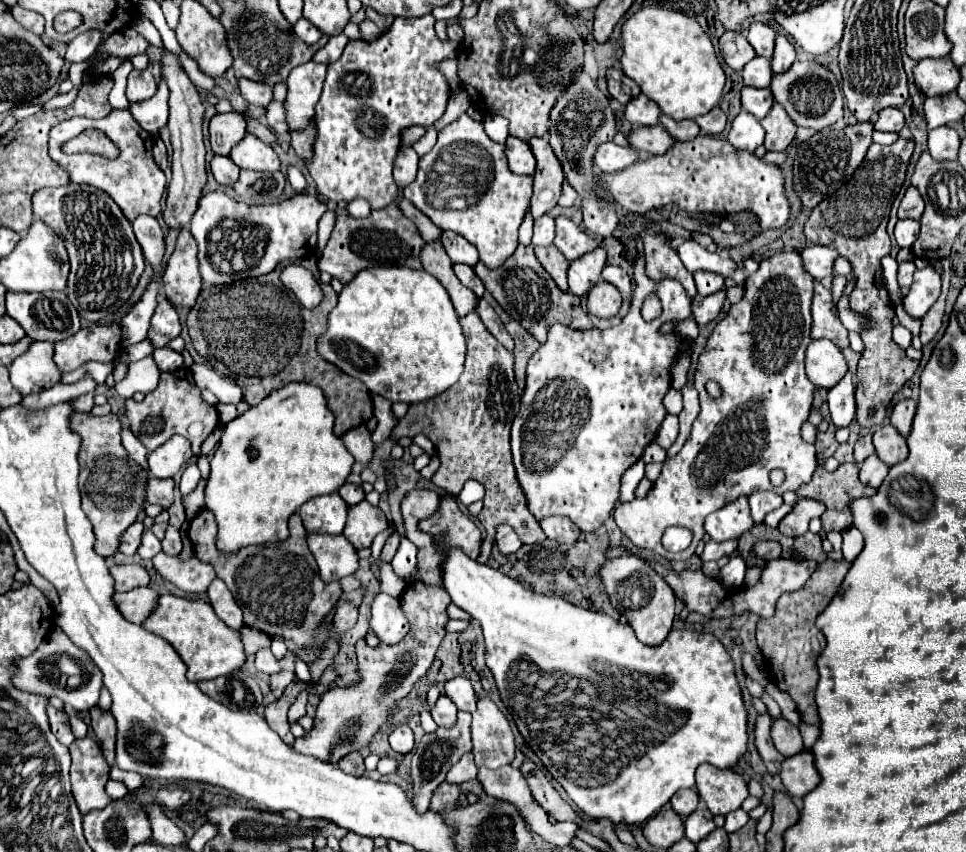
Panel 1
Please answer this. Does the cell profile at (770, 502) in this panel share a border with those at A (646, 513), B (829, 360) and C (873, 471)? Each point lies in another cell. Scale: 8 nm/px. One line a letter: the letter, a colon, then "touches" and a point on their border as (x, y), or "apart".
A: touches (765, 491)
B: apart
C: apart

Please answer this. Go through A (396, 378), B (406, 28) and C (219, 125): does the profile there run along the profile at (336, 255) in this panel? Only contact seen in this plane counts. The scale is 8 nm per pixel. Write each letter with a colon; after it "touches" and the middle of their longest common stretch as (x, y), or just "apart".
A: touches (382, 265)
B: touches (384, 206)
C: apart

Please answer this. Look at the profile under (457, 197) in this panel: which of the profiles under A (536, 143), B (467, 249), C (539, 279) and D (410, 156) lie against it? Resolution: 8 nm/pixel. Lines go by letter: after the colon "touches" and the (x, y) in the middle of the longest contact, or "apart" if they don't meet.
A: touches (531, 193)
B: touches (466, 240)
C: touches (500, 263)
D: touches (415, 174)

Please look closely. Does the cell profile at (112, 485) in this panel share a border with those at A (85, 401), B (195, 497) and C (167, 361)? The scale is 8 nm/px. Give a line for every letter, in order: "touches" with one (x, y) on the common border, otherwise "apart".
A: touches (82, 411)
B: apart
C: apart

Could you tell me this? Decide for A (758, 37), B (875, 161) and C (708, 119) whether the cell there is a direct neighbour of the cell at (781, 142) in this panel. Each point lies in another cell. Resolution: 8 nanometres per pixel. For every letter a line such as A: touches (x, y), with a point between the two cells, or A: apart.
A: apart
B: apart
C: apart

